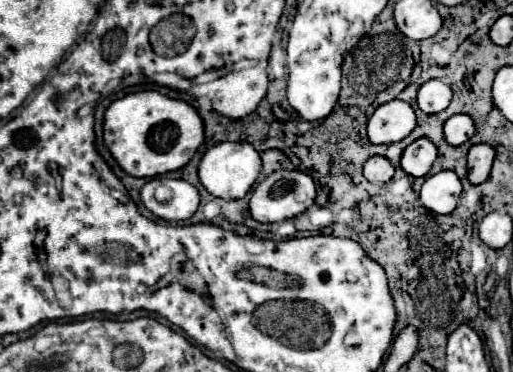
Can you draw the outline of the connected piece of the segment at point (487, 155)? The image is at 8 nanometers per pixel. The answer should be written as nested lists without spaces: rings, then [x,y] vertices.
[[[475,144],[467,154],[467,180],[471,184],[483,184],[489,178],[495,150],[489,144]]]

